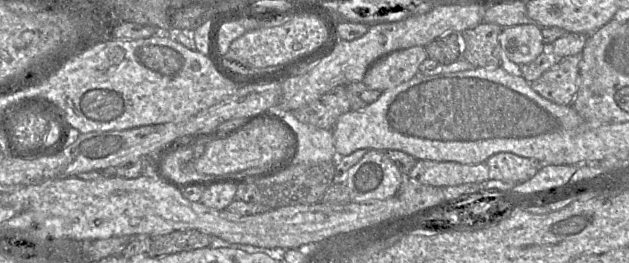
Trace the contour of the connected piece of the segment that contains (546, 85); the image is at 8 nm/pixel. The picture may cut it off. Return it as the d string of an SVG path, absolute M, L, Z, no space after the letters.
M580 54L564 57L530 83L543 98L558 105L571 105L579 88Z

